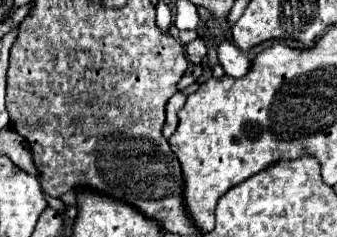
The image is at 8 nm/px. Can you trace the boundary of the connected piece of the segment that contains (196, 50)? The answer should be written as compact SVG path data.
M198 37L196 40L186 45L187 58L193 64L199 64L202 58L207 54L207 48L202 38Z

